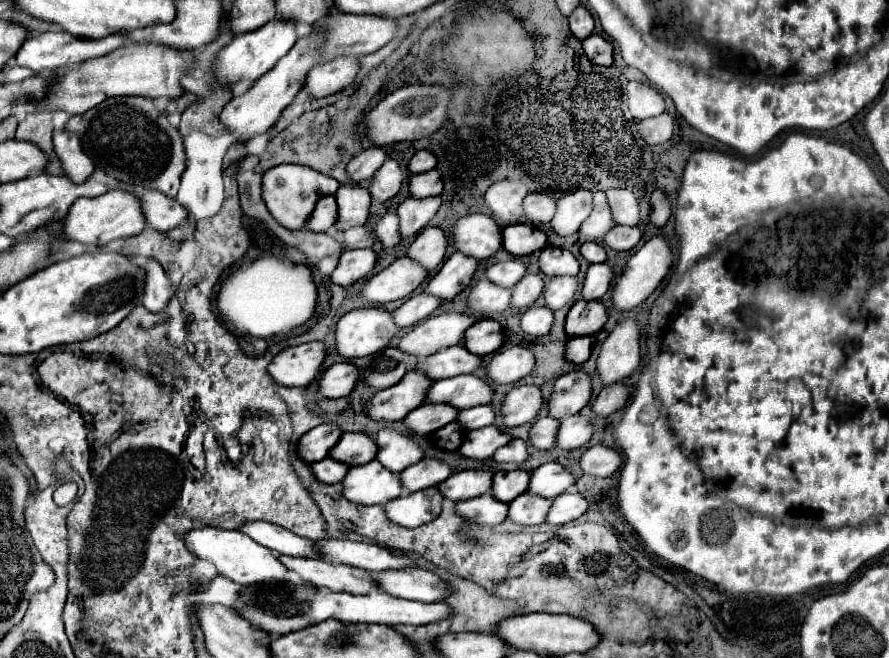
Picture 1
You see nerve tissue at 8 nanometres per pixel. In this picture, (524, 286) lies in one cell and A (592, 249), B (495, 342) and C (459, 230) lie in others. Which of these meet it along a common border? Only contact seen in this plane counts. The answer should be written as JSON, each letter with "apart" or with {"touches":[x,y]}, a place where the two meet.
{"A":"apart","B":"apart","C":"apart"}

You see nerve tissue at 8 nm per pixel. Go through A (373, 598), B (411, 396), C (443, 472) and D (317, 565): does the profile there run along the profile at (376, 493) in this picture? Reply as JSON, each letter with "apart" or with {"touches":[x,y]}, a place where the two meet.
{"A":"apart","B":"apart","C":{"touches":[401,483]},"D":"apart"}

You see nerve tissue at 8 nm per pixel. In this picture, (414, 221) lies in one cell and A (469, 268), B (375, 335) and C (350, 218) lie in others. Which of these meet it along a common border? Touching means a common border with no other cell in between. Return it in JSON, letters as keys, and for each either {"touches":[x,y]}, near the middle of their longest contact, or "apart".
{"A":"apart","B":"apart","C":"apart"}

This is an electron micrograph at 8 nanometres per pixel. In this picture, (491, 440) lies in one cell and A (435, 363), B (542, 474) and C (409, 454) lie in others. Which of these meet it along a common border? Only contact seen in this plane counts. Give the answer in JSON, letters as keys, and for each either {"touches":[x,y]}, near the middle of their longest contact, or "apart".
{"A":"apart","B":"apart","C":"apart"}

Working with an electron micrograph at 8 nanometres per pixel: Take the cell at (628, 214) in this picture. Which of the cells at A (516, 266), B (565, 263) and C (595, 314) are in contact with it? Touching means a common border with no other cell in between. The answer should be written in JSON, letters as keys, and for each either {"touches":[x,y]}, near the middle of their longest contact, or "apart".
{"A":"apart","B":"apart","C":"apart"}

